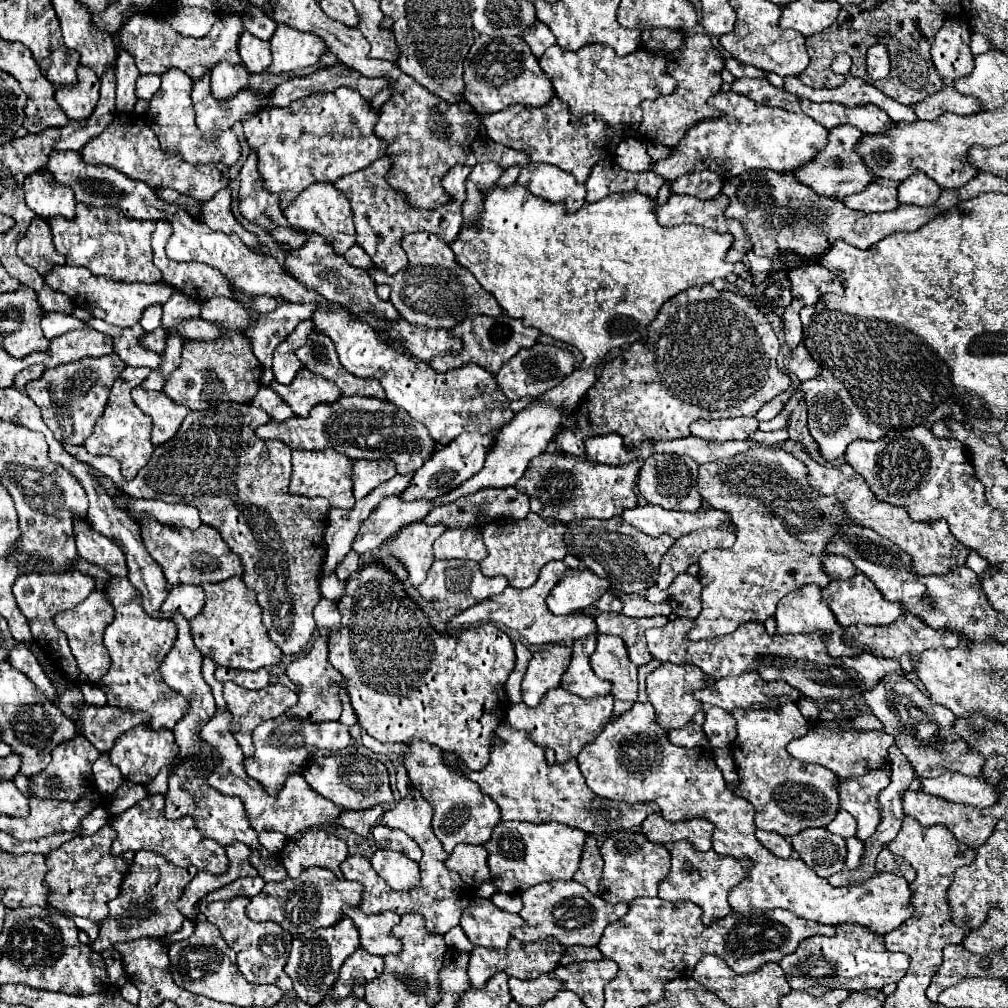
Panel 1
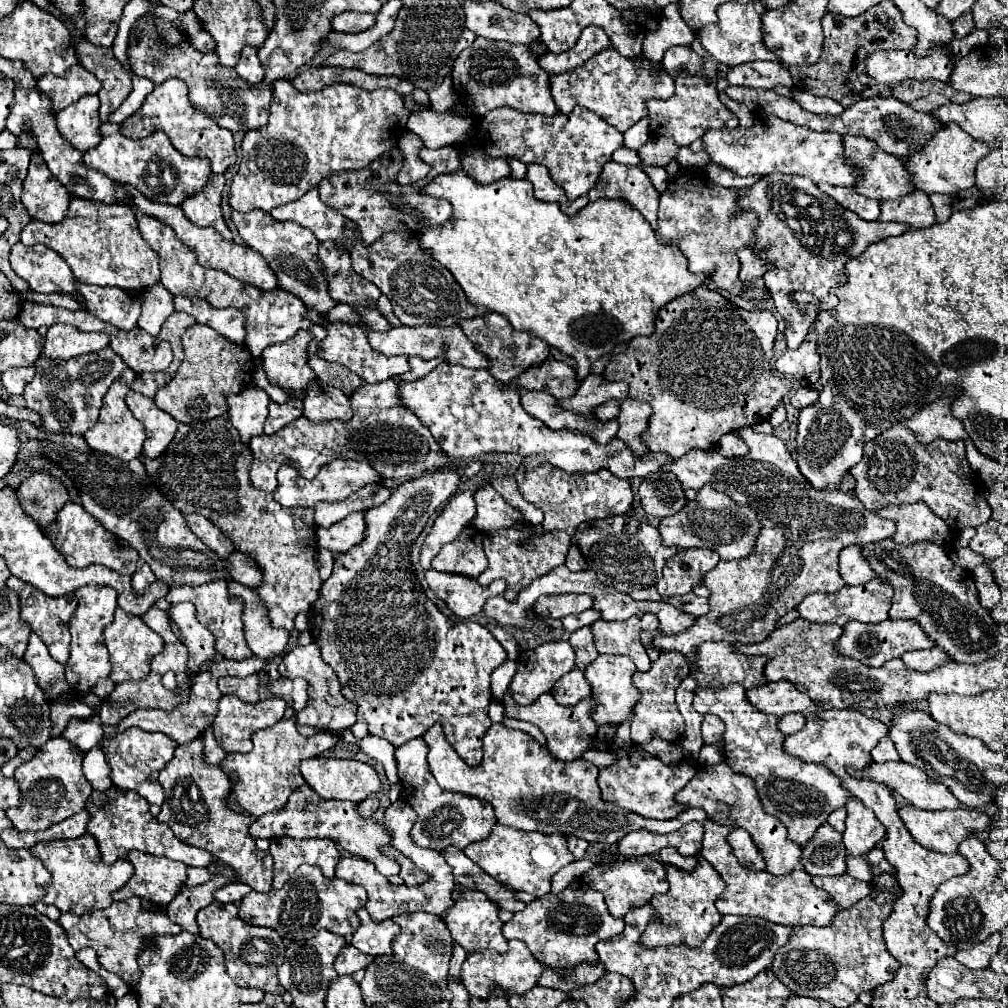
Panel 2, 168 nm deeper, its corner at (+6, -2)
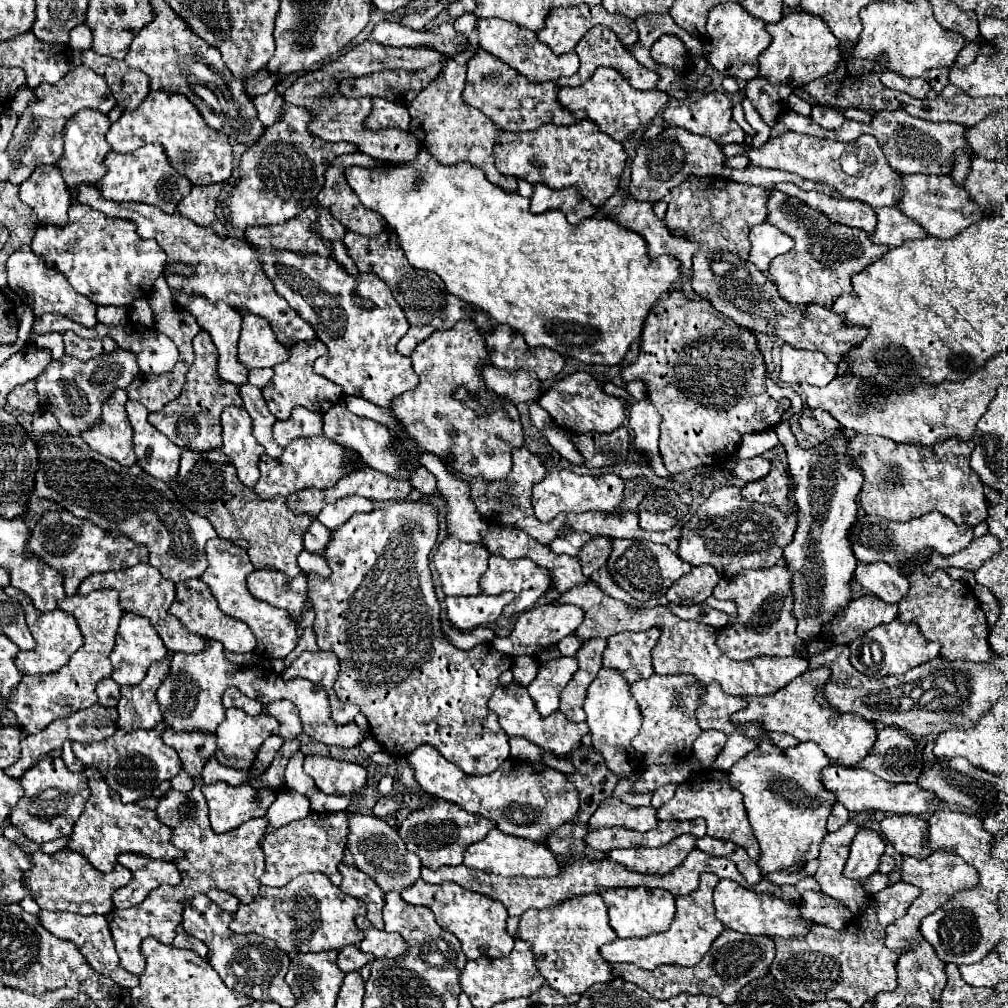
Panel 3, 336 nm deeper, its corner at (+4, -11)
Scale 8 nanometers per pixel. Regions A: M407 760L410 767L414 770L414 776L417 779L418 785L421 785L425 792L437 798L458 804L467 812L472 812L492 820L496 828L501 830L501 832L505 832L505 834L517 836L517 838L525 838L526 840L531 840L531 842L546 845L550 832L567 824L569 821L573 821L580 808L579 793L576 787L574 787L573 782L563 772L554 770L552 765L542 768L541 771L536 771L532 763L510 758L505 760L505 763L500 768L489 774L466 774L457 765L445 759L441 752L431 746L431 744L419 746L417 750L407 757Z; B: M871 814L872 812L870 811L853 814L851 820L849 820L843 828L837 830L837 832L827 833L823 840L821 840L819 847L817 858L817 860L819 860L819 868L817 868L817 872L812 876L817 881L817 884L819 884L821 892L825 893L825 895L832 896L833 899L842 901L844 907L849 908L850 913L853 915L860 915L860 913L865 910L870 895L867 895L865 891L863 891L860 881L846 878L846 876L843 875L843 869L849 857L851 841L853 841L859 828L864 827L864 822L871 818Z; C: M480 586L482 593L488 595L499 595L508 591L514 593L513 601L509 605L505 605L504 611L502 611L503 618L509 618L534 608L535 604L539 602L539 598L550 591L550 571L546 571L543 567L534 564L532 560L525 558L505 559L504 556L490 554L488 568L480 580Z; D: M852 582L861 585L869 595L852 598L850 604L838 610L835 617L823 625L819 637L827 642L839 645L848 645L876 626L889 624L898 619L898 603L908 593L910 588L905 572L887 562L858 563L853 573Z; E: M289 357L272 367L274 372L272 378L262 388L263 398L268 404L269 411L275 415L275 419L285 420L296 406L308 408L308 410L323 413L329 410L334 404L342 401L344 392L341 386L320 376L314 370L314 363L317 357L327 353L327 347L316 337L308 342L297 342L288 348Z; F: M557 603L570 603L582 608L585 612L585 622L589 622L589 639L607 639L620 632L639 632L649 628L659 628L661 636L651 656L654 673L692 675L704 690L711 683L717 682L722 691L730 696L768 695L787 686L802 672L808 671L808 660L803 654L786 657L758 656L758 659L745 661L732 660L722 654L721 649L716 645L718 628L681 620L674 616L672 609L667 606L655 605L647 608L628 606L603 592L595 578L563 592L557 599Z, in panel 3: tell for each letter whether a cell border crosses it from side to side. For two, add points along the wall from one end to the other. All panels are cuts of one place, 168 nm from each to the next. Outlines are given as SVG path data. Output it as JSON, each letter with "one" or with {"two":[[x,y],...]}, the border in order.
{"A":"one","B":"one","C":"one","D":{"two":[[869,595],[876,595],[888,603],[897,604]]},"E":"one","F":"one"}

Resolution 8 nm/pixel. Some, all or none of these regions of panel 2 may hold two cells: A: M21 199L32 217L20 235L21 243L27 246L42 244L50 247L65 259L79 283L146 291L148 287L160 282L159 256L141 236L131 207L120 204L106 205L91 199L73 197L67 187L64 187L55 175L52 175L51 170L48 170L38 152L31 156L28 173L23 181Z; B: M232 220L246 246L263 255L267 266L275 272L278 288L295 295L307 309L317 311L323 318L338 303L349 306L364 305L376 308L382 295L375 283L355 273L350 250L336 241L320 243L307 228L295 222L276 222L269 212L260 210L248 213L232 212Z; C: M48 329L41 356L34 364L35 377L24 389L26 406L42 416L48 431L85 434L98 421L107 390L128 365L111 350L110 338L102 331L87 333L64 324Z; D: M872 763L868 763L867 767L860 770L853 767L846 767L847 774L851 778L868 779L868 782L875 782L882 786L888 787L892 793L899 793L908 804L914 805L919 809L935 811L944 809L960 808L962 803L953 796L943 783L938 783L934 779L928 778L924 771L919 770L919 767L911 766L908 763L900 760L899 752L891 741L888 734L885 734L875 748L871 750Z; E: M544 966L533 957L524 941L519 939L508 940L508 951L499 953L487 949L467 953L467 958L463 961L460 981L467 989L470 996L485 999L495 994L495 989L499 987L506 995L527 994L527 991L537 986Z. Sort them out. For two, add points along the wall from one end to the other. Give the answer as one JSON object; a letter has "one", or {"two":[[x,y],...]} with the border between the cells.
{"A":{"two":[[72,196],[66,215],[61,222],[45,222],[36,218],[32,220]]},"B":{"two":[[319,242],[317,256],[323,265],[329,294],[338,302]]},"C":{"two":[[108,346],[66,359],[41,356]]},"D":{"two":[[900,760],[886,762],[872,761]]},"E":"one"}

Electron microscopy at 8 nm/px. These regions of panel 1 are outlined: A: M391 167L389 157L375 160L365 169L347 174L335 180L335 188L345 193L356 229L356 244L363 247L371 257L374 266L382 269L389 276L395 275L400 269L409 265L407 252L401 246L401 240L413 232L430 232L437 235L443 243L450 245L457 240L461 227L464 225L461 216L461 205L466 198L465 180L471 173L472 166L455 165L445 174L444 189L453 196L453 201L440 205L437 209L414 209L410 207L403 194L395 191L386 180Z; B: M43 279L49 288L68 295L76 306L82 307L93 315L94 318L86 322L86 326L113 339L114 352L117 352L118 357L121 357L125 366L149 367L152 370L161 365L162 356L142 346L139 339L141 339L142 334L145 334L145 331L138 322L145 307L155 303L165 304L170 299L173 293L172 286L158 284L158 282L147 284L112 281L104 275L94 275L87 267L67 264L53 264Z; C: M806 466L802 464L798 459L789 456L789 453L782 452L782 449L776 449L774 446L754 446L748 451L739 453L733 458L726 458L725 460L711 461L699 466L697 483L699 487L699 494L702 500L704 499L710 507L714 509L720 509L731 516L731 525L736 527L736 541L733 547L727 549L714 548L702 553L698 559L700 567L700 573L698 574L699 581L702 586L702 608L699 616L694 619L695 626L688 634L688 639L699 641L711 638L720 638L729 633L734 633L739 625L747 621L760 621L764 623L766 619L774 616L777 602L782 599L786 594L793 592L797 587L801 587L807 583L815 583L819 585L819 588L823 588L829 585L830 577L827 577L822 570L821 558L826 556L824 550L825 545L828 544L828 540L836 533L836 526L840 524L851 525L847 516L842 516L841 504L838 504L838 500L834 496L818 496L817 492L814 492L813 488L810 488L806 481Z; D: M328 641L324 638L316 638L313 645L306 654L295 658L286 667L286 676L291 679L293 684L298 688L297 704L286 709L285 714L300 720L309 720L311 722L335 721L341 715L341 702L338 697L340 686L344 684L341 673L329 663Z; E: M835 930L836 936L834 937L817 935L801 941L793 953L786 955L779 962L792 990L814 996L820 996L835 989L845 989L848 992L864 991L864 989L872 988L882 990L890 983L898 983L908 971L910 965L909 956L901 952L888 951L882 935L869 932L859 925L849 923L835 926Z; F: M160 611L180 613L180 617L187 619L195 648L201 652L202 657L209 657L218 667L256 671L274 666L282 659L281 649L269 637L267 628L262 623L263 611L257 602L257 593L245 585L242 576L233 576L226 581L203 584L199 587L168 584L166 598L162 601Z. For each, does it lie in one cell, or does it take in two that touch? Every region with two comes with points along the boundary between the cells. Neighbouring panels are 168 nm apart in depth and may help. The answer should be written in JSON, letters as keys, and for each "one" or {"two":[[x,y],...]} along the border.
{"A":"one","B":{"two":[[94,318],[100,318],[121,327],[137,324]]},"C":"one","D":"one","E":"one","F":{"two":[[202,586],[204,595],[203,606],[188,620]]}}

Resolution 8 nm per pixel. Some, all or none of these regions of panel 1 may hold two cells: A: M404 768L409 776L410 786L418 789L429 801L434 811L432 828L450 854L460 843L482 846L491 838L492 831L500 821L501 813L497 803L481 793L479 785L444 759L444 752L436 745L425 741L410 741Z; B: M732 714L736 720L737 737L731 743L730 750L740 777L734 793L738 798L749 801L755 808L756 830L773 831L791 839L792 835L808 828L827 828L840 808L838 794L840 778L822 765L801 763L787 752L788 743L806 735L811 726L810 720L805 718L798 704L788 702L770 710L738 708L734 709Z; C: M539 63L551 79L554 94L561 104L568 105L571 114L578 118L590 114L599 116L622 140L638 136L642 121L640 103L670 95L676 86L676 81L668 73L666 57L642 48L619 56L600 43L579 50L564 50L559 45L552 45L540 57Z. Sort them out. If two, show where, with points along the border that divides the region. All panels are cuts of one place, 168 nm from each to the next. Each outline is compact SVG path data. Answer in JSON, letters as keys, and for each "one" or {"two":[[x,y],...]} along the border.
{"A":"one","B":"one","C":"one"}

